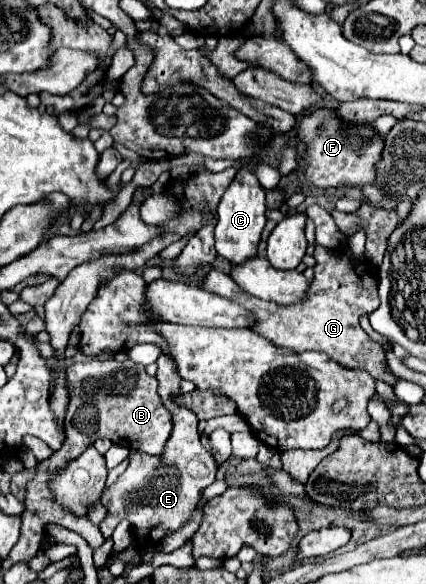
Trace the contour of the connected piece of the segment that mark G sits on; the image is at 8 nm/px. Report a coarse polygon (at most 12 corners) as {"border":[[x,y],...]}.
{"border":[[317,247],[301,303],[257,299],[215,267],[203,287],[253,313],[257,335],[323,351],[393,385],[359,325],[379,307],[367,261]]}

